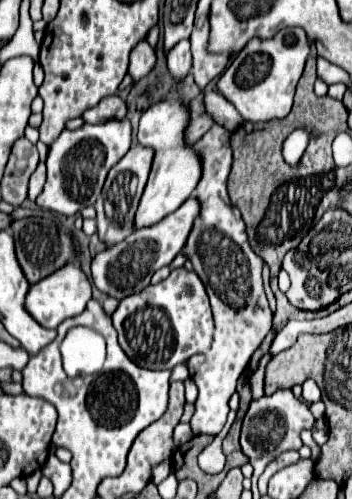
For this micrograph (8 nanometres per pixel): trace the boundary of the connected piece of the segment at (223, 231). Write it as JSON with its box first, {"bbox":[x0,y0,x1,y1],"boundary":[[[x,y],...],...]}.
{"bbox":[183,124,271,436],"boundary":[[[215,124],[195,142],[197,154],[201,152],[203,174],[193,196],[199,198],[201,212],[199,218],[195,218],[191,234],[187,236],[187,242],[183,246],[183,256],[193,262],[193,270],[207,290],[215,322],[213,344],[209,352],[191,356],[187,362],[189,376],[199,388],[195,414],[191,418],[191,430],[195,436],[215,436],[223,430],[229,414],[227,404],[235,392],[235,384],[245,372],[253,352],[271,330],[271,310],[261,282],[263,260],[251,250],[241,212],[231,204],[227,196],[227,176],[231,170],[229,134],[231,132],[227,132],[223,126]]]}

